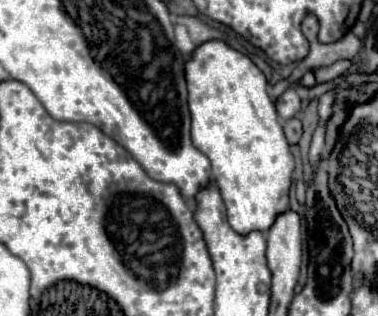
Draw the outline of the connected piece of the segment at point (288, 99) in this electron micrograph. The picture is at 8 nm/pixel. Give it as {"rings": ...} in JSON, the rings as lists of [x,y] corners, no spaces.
{"rings":[[[288,88],[278,100],[276,100],[276,110],[278,110],[278,116],[288,120],[288,118],[294,118],[300,110],[300,98],[296,94],[294,88]]]}

